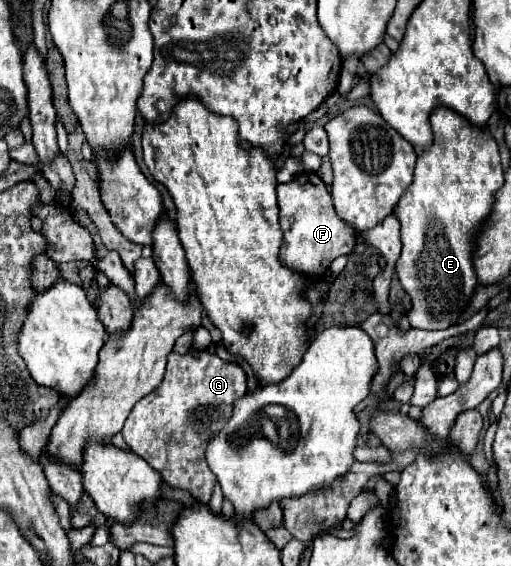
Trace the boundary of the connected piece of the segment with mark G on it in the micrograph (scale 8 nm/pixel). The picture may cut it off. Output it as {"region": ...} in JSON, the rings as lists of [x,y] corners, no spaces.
{"region":[[[202,350],[198,354],[172,352],[168,356],[164,380],[154,392],[150,392],[146,398],[142,398],[136,404],[136,408],[130,412],[122,428],[122,436],[132,452],[142,456],[154,470],[162,474],[166,484],[188,490],[196,500],[210,500],[212,490],[218,480],[206,464],[206,448],[210,444],[210,438],[216,436],[224,428],[224,424],[230,420],[234,402],[240,400],[244,394],[246,394],[246,374],[238,364],[218,358],[212,350]]]}

